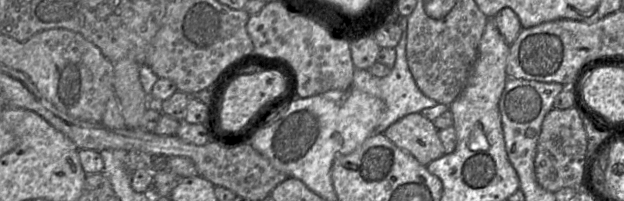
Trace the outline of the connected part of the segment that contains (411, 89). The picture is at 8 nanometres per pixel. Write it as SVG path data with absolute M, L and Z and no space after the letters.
M401 16L399 23L402 31L401 39L395 47L396 60L389 75L384 77L376 77L368 70L358 68L355 68L354 70L352 87L373 95L385 103L385 112L381 116L381 120L375 128L375 133L384 133L390 125L404 116L412 113L420 113L422 110L434 107L438 104L435 100L428 98L421 92L409 69L406 56L407 25L408 18L406 16Z

